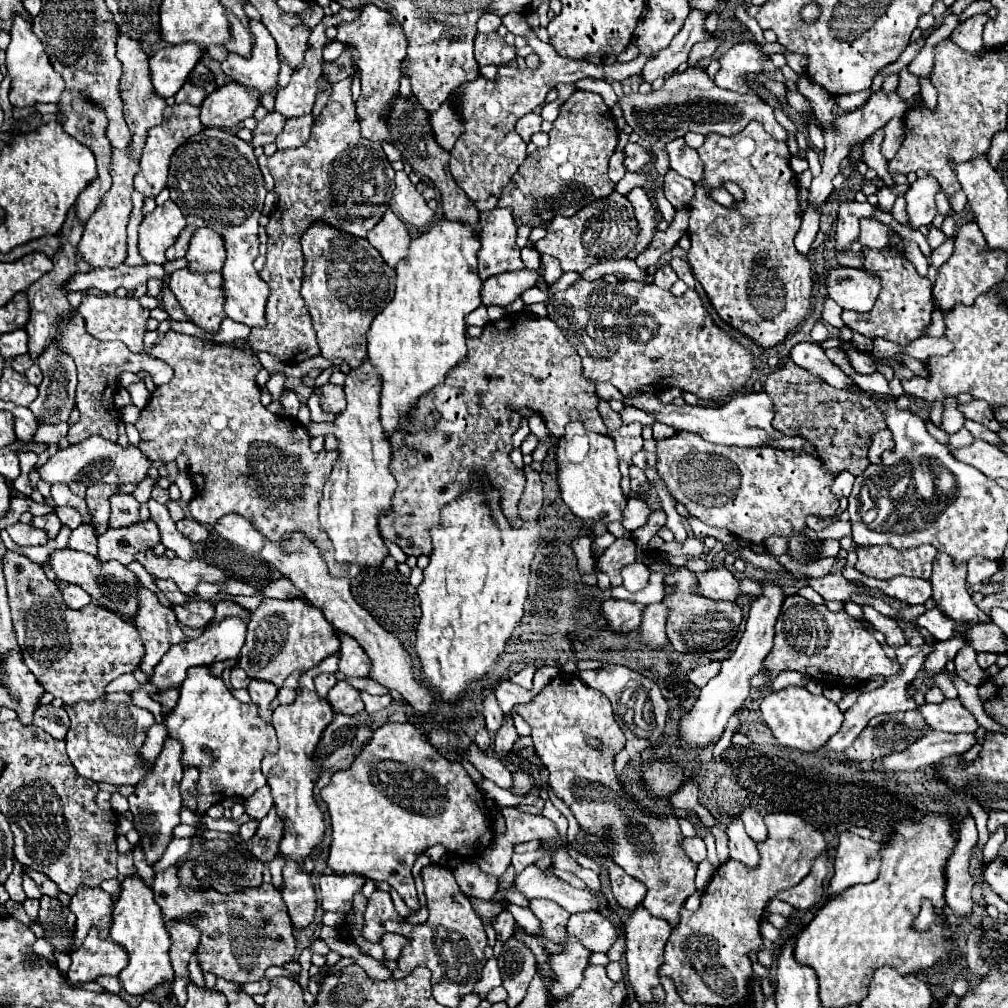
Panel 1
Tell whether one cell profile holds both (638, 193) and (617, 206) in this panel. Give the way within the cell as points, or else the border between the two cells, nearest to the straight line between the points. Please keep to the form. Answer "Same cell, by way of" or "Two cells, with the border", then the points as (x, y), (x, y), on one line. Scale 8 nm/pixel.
Two cells, with the border (627, 197), (628, 201), (632, 203), (632, 207), (634, 207), (639, 229), (635, 247), (629, 252), (627, 258)

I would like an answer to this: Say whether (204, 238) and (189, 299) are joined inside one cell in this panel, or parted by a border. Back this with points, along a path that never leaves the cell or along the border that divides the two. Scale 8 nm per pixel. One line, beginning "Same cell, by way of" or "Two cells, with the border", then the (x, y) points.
Two cells, with the border (188, 266), (188, 269), (190, 269), (190, 271), (195, 272), (221, 272)

